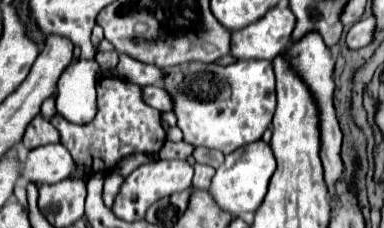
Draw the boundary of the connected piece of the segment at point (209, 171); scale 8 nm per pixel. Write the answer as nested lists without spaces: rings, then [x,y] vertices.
[[[194,164],[194,180],[192,180],[192,186],[194,186],[194,188],[200,188],[200,190],[208,190],[214,172],[216,172],[216,170],[214,170],[212,166]]]

